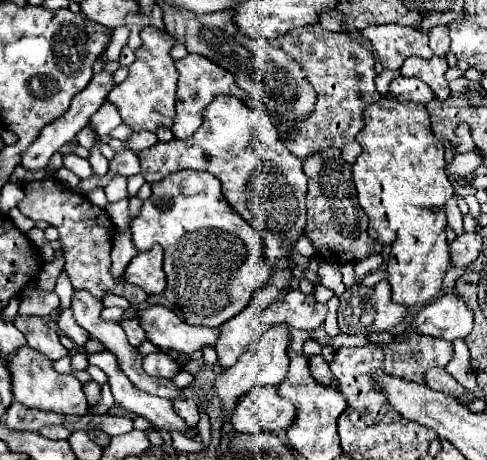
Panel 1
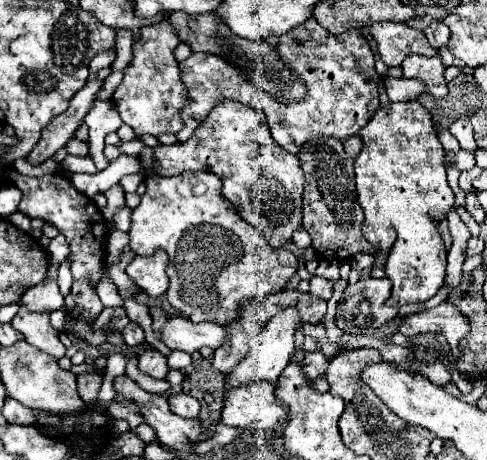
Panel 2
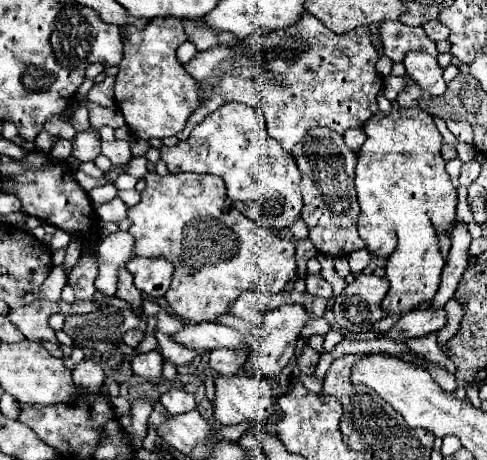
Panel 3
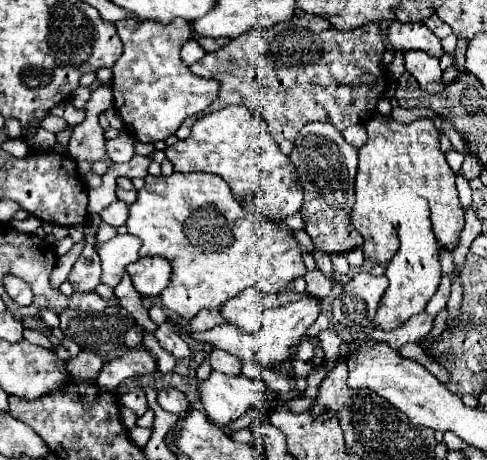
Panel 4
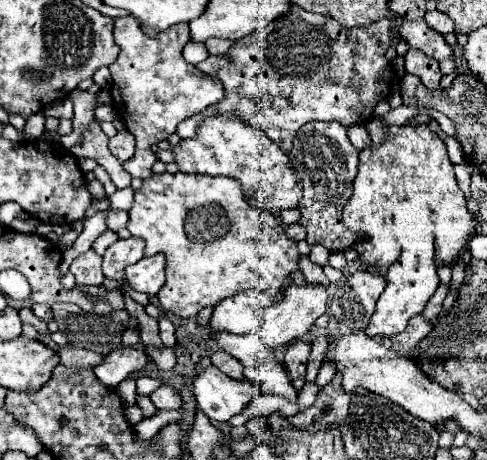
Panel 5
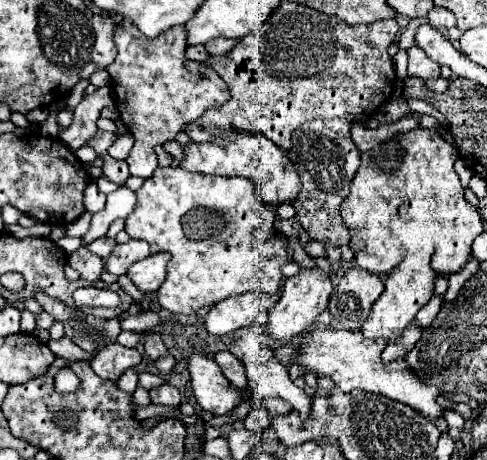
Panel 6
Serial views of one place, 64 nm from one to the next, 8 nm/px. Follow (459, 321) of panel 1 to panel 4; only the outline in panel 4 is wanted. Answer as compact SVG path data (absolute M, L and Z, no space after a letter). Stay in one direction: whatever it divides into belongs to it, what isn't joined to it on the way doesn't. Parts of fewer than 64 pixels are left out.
M420 312L416 316L410 316L404 324L400 324L400 328L394 328L392 332L384 332L384 330L374 330L372 336L378 336L380 342L386 342L390 348L400 348L408 342L418 342L422 340L422 336L426 336L434 326L434 316L430 316L428 312Z

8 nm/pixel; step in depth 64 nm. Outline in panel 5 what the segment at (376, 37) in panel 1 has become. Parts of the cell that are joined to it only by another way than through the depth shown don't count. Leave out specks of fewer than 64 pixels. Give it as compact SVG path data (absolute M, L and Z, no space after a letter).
M404 20L398 26L398 40L406 42L410 48L422 50L426 56L442 62L452 56L452 48L444 42L444 36L428 28L424 20Z

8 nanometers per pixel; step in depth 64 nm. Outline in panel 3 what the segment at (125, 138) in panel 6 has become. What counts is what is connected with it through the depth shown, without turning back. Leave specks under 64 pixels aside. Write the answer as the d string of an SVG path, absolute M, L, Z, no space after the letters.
M116 140L116 142L102 142L102 154L106 158L110 158L112 164L124 164L128 162L132 156L130 156L130 148L128 148L128 142L124 140Z

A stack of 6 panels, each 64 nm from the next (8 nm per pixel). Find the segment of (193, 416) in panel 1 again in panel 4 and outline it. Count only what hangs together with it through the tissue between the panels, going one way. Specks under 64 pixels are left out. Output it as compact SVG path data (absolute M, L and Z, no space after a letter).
M174 388L160 390L158 392L158 404L164 410L172 412L172 414L182 414L182 412L186 412L190 408L190 402L188 402L186 394L180 392L180 390L174 390Z

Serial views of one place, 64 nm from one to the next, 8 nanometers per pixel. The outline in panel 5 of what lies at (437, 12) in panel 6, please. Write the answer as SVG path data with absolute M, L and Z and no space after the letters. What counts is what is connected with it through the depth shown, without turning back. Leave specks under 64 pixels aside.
M434 10L434 12L428 12L428 16L424 16L424 20L426 20L426 24L428 24L432 30L440 32L442 36L454 32L452 20L450 20L446 14L442 14L442 12L436 12L436 10Z

